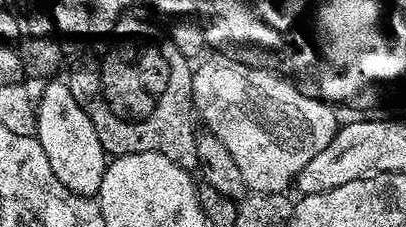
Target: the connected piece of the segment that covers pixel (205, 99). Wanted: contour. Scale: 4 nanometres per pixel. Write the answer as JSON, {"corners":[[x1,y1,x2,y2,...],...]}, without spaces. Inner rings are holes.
{"corners":[[220,54,206,55,201,62,193,68,196,119,231,150,250,193,285,192,299,170,335,138,339,125,334,105,308,91,300,92,290,77,279,72,247,66]]}

